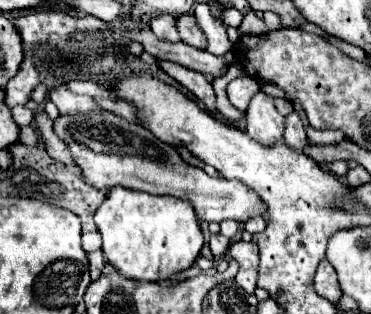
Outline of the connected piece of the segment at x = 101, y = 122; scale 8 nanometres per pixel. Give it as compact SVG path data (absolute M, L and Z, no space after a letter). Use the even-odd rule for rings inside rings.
M112 112L76 118L58 116L54 120L54 132L72 148L72 154L76 154L84 180L96 188L122 186L148 194L190 200L198 220L206 222L222 222L228 218L246 222L248 218L262 216L266 212L264 202L238 180L210 178L202 168L184 162L174 146L158 140L144 126L130 124Z

